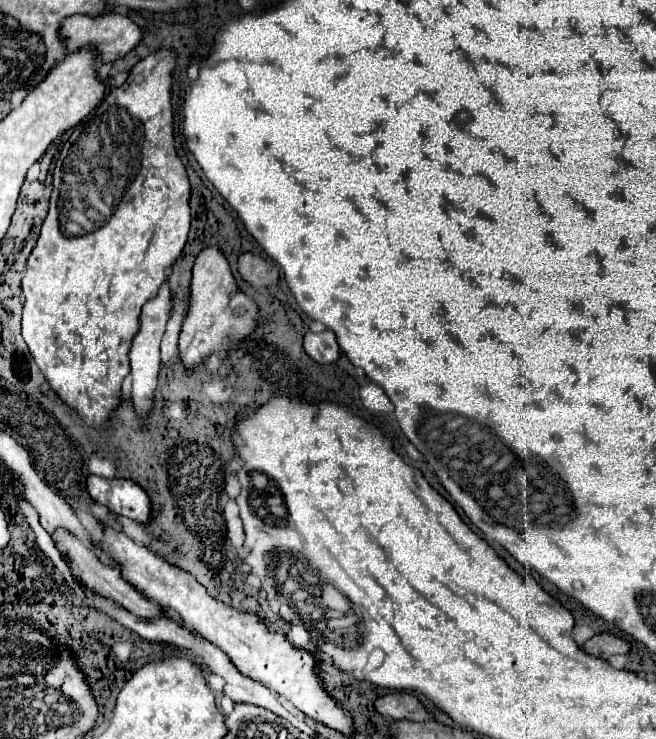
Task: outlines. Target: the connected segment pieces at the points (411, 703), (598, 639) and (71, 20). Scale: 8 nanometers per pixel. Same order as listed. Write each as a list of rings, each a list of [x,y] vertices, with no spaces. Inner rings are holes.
[[[388,693],[374,701],[374,709],[384,719],[408,719],[408,721],[428,721],[430,715],[420,705],[414,695],[408,693]]]
[[[598,633],[594,635],[592,639],[588,639],[582,649],[594,657],[600,657],[600,659],[610,659],[612,655],[618,655],[618,653],[628,653],[630,651],[630,645],[624,641],[624,639],[618,639],[610,633]]]
[[[108,13],[108,15],[100,15],[100,17],[86,17],[86,15],[72,15],[64,21],[62,29],[60,29],[62,37],[66,39],[66,49],[68,53],[84,47],[84,45],[94,45],[100,53],[100,59],[104,63],[108,61],[116,61],[126,57],[140,41],[142,41],[142,29],[126,15],[120,13]]]

